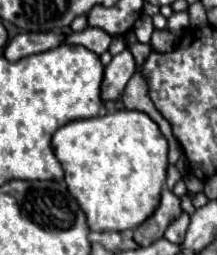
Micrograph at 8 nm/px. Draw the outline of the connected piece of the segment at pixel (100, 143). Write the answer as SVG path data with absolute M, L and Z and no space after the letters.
M118 110L114 114L94 116L86 120L74 120L62 126L54 138L52 148L60 160L70 194L76 198L86 214L90 230L96 232L124 232L138 228L160 204L160 192L166 182L168 168L168 140L144 112Z

